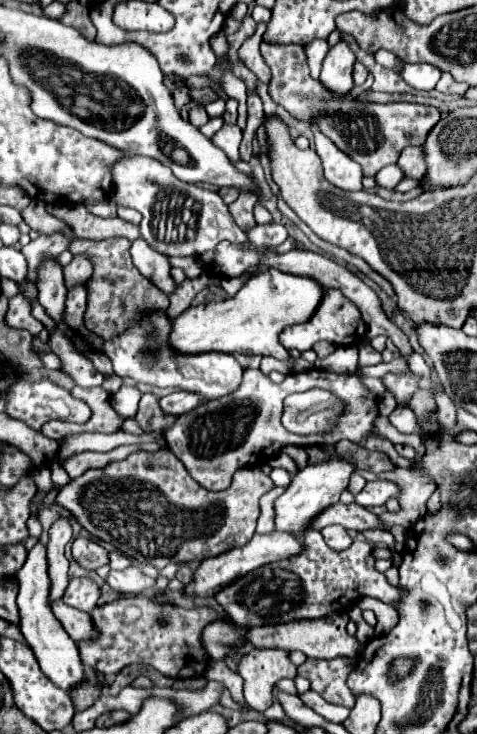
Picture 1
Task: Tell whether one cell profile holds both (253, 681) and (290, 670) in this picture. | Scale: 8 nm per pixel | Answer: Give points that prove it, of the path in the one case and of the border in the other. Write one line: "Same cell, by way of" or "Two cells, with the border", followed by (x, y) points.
Same cell, by way of (271, 678)

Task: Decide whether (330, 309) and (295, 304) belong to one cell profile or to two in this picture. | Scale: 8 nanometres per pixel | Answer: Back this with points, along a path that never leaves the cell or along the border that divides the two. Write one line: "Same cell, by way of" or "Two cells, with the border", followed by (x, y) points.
Two cells, with the border (289, 351), (279, 340), (281, 332), (290, 325), (305, 324), (306, 321), (309, 321), (310, 317), (316, 312), (318, 305), (321, 304), (324, 289)

